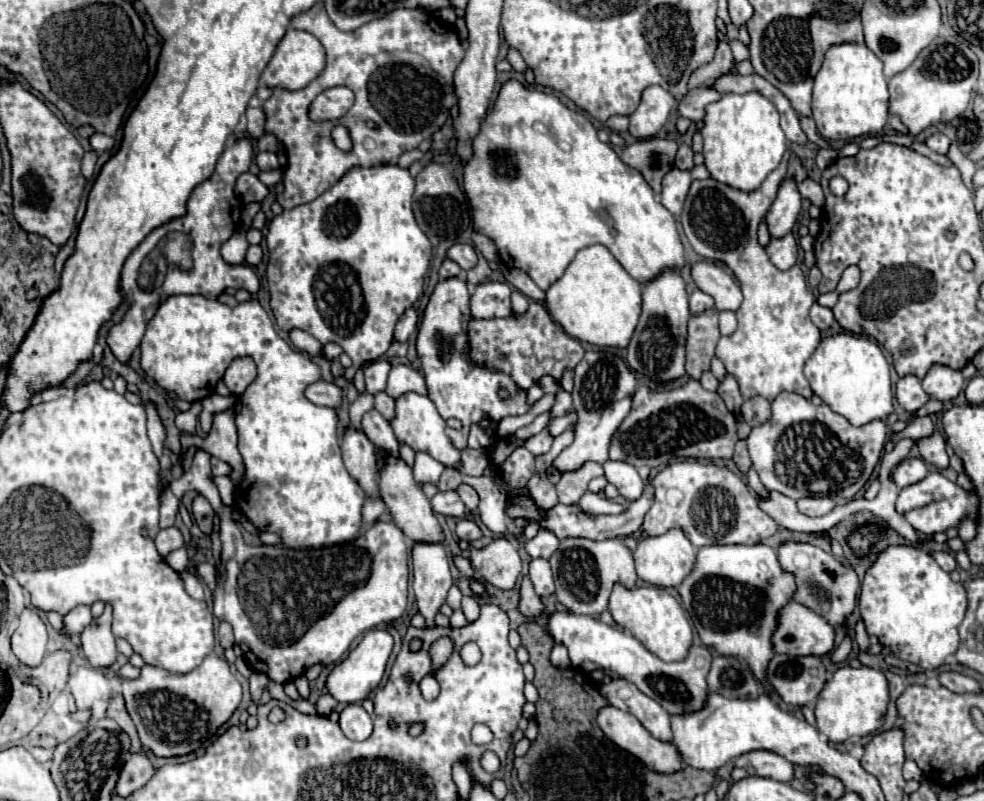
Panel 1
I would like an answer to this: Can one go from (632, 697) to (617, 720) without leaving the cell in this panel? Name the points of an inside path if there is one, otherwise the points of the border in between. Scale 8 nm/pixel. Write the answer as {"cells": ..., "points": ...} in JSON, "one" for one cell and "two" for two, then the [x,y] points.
{"cells":"two","points":[[605,703],[611,704],[617,707],[617,709],[629,711],[655,739],[665,743],[672,742]]}

